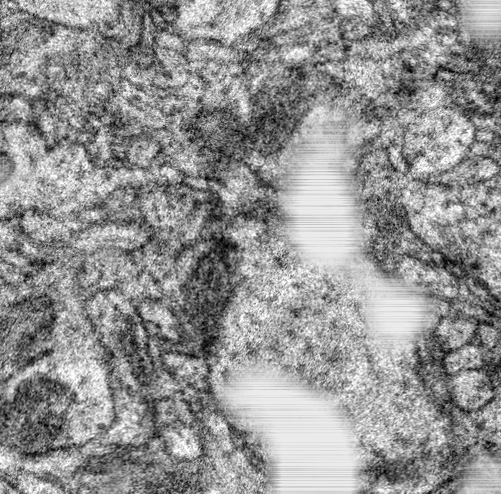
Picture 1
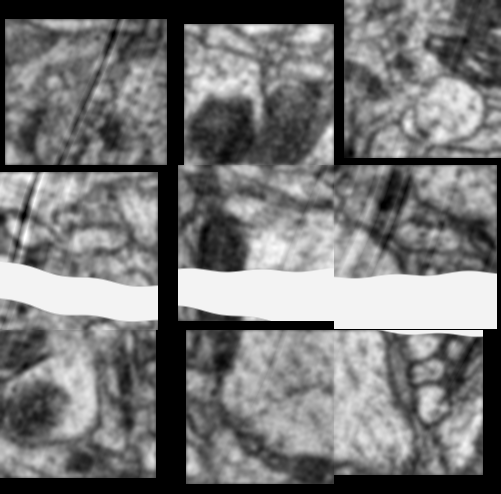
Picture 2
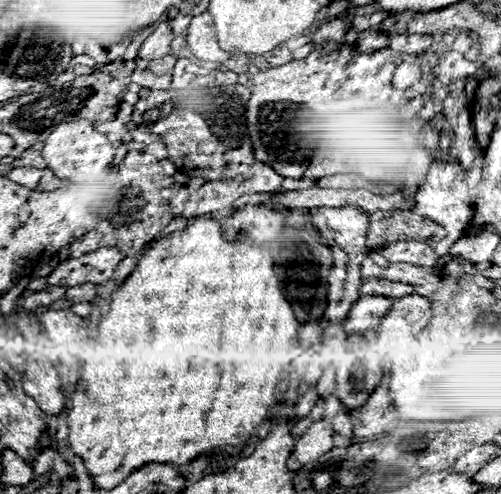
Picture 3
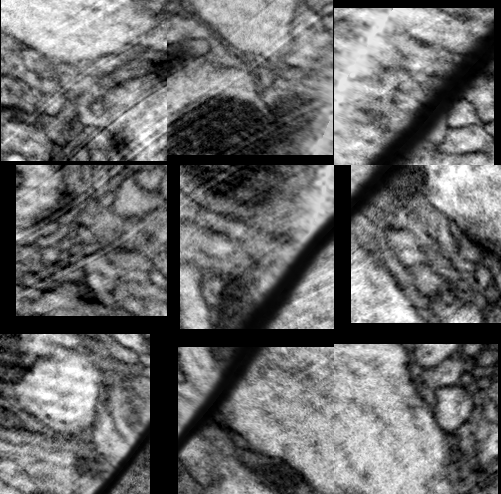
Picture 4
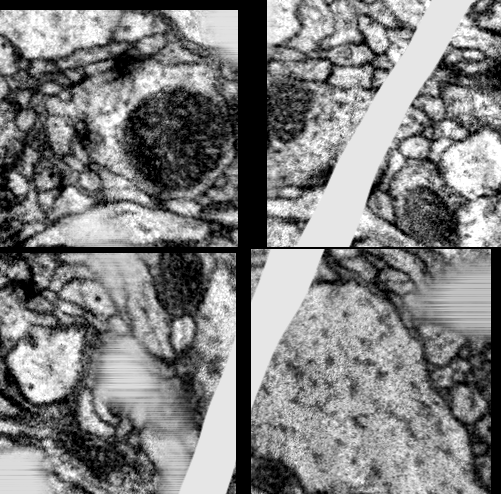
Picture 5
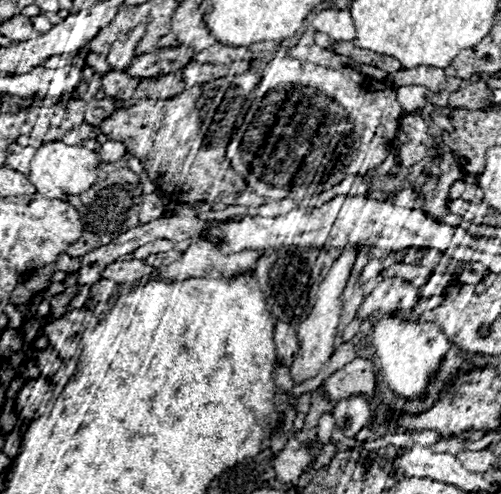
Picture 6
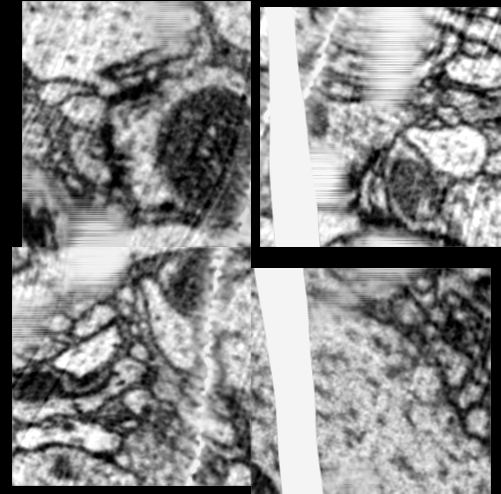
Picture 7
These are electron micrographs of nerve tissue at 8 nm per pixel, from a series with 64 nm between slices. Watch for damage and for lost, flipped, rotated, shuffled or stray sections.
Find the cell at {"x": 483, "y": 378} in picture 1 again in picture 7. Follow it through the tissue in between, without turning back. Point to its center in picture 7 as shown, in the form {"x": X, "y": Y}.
{"x": 481, "y": 421}

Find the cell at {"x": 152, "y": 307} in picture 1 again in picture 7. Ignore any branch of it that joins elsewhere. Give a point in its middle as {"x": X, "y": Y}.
{"x": 101, "y": 317}

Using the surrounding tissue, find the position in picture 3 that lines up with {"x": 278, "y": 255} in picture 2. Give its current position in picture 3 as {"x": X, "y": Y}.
{"x": 248, "y": 279}

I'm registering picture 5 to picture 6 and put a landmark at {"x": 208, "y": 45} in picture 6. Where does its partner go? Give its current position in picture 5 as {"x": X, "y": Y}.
{"x": 303, "y": 48}

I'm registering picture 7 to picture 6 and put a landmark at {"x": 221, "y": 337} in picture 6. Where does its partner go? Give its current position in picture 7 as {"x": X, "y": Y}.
{"x": 251, "y": 347}

